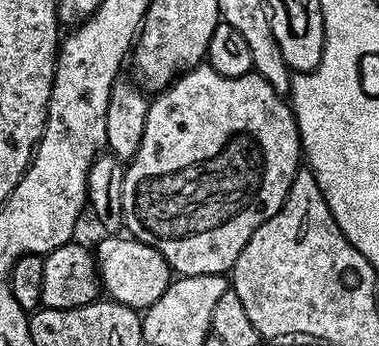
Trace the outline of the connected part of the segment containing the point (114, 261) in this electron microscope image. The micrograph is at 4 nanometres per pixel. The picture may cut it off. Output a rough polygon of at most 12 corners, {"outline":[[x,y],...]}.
{"outline":[[130,235],[94,250],[110,300],[145,311],[171,286],[171,264]]}

